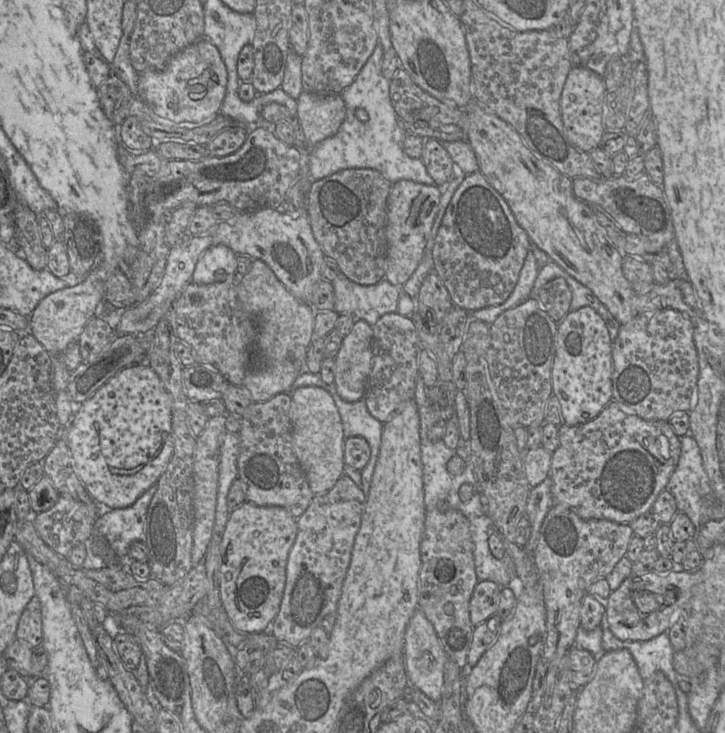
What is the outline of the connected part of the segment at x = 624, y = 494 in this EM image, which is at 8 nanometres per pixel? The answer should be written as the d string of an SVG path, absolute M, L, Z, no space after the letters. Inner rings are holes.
M612 400L607 404L602 411L594 419L576 426L569 426L562 423L558 427L559 445L557 449L552 453L551 468L549 476L552 479L552 497L553 504L566 504L572 511L574 511L580 518L584 520L590 519L605 519L619 524L629 524L641 516L642 514L651 511L654 502L659 494L667 487L669 479L678 464L681 454L681 442L680 437L676 435L673 428L668 421L649 421L640 418L633 413L627 413L626 407ZM665 436L669 441L669 454L661 456L658 447L658 437Z

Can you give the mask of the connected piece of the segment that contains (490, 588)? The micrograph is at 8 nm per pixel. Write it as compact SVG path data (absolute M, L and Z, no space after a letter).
M490 580L479 581L472 593L469 605L473 627L497 613L502 587Z

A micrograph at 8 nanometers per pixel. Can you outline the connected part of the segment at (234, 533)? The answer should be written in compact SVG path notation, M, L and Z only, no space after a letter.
M245 501L230 512L220 543L219 589L222 605L233 626L240 632L269 631L283 597L289 552L297 536L297 519L279 506L258 506Z

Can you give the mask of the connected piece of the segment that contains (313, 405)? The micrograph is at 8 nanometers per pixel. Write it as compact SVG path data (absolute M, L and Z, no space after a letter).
M303 386L291 392L290 419L294 454L303 469L314 495L334 487L344 474L344 433L337 406L332 396L317 386Z

